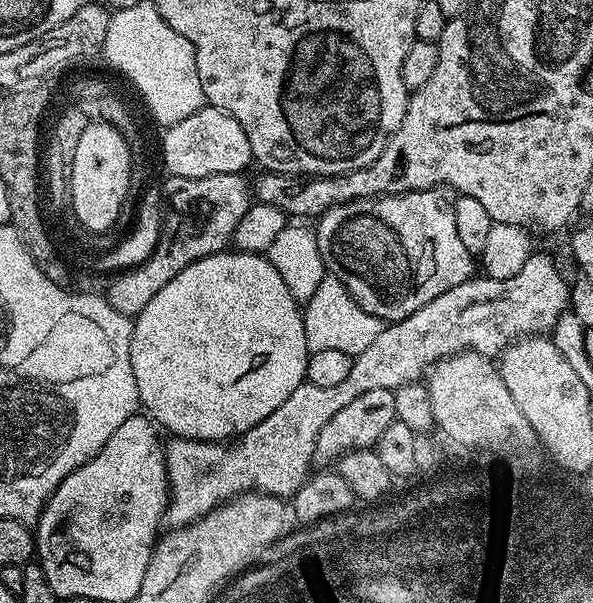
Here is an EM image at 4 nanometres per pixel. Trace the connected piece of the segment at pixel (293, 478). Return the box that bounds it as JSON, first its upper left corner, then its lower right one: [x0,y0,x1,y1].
[165,253,571,528]

